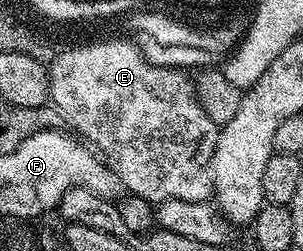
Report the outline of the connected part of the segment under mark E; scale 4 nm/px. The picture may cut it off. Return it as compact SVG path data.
M125 37L105 39L102 47L86 47L82 43L66 46L65 49L66 51L58 50L48 64L52 106L56 107L58 116L64 122L66 119L74 127L72 130L78 136L84 137L96 148L124 190L130 196L143 198L152 205L172 199L200 203L212 200L211 168L219 126L211 121L198 99L190 72L151 64L137 43Z

